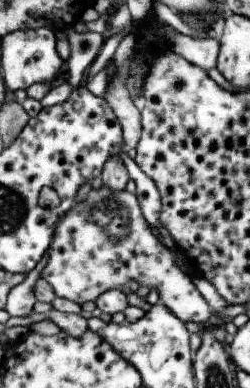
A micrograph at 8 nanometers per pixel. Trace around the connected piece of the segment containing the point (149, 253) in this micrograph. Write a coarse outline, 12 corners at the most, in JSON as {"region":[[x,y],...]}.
{"region":[[103,184],[56,223],[39,275],[80,306],[135,279],[183,323],[214,313]]}

